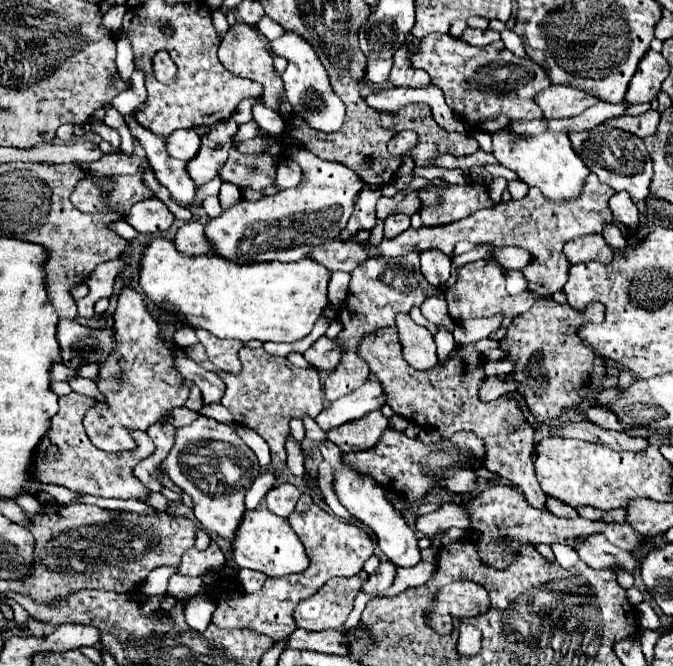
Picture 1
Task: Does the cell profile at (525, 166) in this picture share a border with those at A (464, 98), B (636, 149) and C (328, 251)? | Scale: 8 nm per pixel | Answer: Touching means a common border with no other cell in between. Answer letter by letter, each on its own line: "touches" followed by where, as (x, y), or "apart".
A: touches (500, 129)
B: touches (576, 154)
C: touches (561, 201)

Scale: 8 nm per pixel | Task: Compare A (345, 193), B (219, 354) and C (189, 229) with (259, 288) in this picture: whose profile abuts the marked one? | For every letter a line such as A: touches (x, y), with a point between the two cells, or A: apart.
A: touches (255, 261)
B: touches (218, 337)
C: touches (186, 255)

